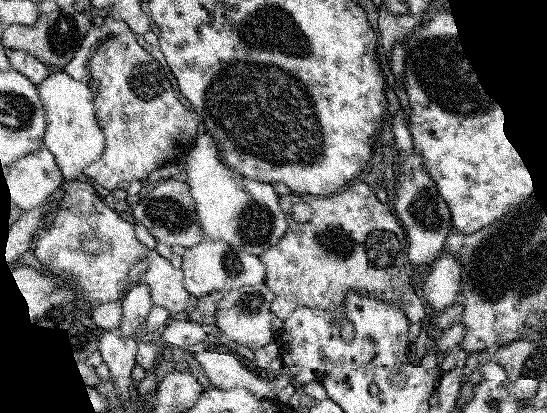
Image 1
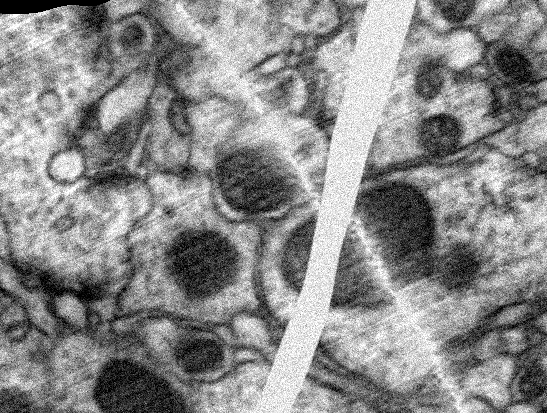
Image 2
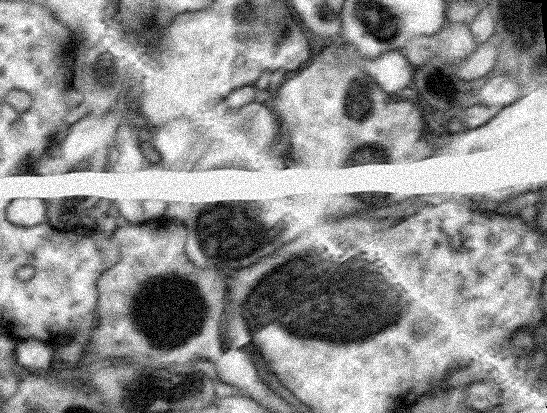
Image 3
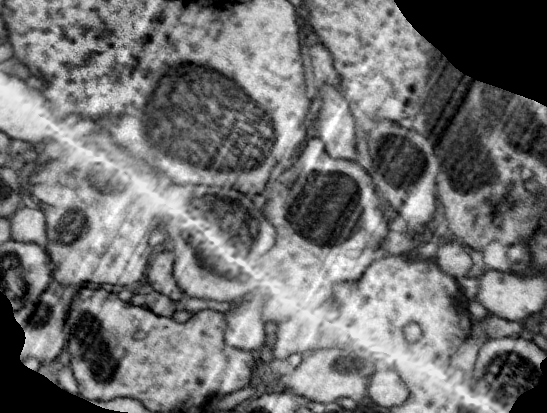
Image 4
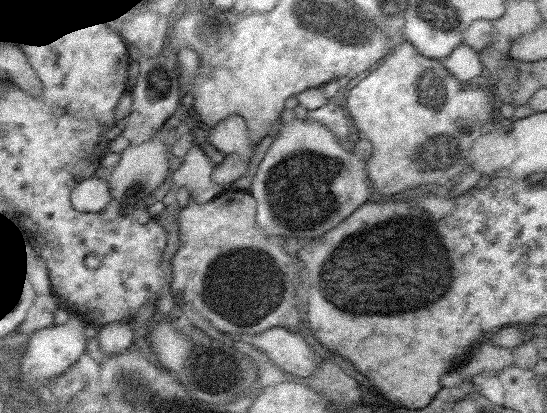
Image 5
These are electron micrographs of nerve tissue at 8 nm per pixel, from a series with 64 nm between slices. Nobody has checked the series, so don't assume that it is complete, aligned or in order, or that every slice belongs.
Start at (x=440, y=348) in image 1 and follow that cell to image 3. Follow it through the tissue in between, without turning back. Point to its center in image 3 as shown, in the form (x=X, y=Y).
(x=37, y=357)

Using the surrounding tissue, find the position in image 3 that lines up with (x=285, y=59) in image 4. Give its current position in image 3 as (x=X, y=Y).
(x=316, y=394)

